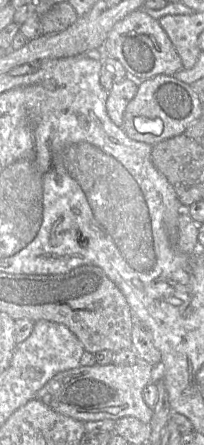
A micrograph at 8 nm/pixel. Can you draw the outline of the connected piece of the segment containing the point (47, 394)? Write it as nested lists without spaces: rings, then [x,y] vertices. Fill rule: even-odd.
[[[140,361],[131,366],[117,366],[112,363],[107,365],[79,366],[54,375],[36,393],[34,398],[42,401],[55,412],[84,423],[104,419],[118,420],[122,417],[132,416],[143,423],[150,424],[153,417],[153,409],[146,405],[143,399],[143,390],[149,383],[156,380],[156,370],[159,368]]]

